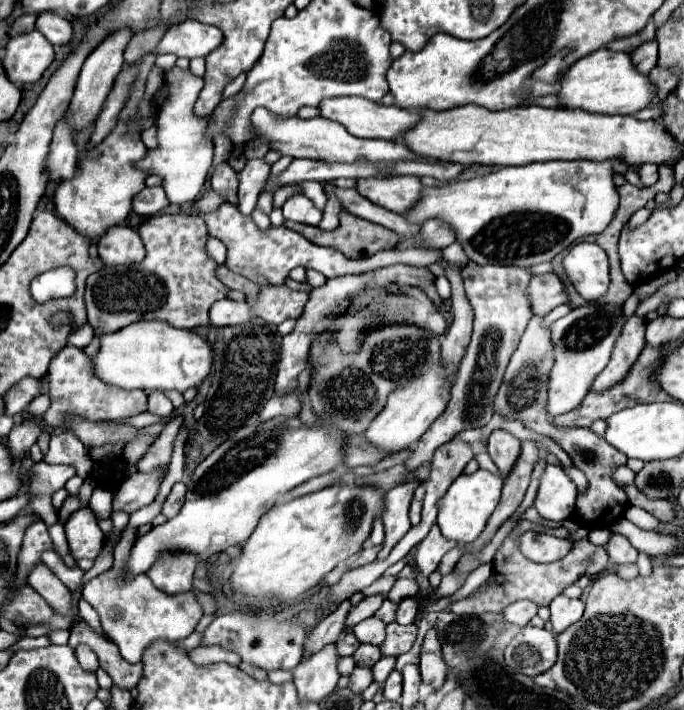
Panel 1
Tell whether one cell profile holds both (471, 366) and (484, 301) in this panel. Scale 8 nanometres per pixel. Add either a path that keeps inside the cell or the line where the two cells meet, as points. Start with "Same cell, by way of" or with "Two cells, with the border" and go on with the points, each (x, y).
Same cell, by way of (477, 334)

